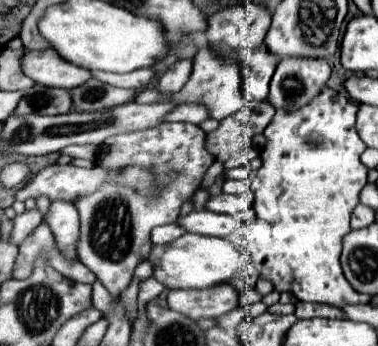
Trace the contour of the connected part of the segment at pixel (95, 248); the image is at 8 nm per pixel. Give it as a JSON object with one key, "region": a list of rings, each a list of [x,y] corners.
{"region":[[[165,122],[165,126],[107,138],[101,144],[97,164],[113,172],[123,170],[129,164],[151,168],[155,172],[157,184],[161,186],[157,200],[141,198],[141,194],[125,186],[105,184],[95,194],[89,194],[77,202],[81,216],[81,236],[77,244],[79,260],[91,272],[95,272],[111,296],[119,296],[129,286],[137,264],[147,260],[153,248],[149,236],[151,230],[155,226],[177,222],[181,204],[189,200],[199,188],[201,178],[213,164],[213,156],[205,150],[205,132],[199,126],[185,122]]]}

